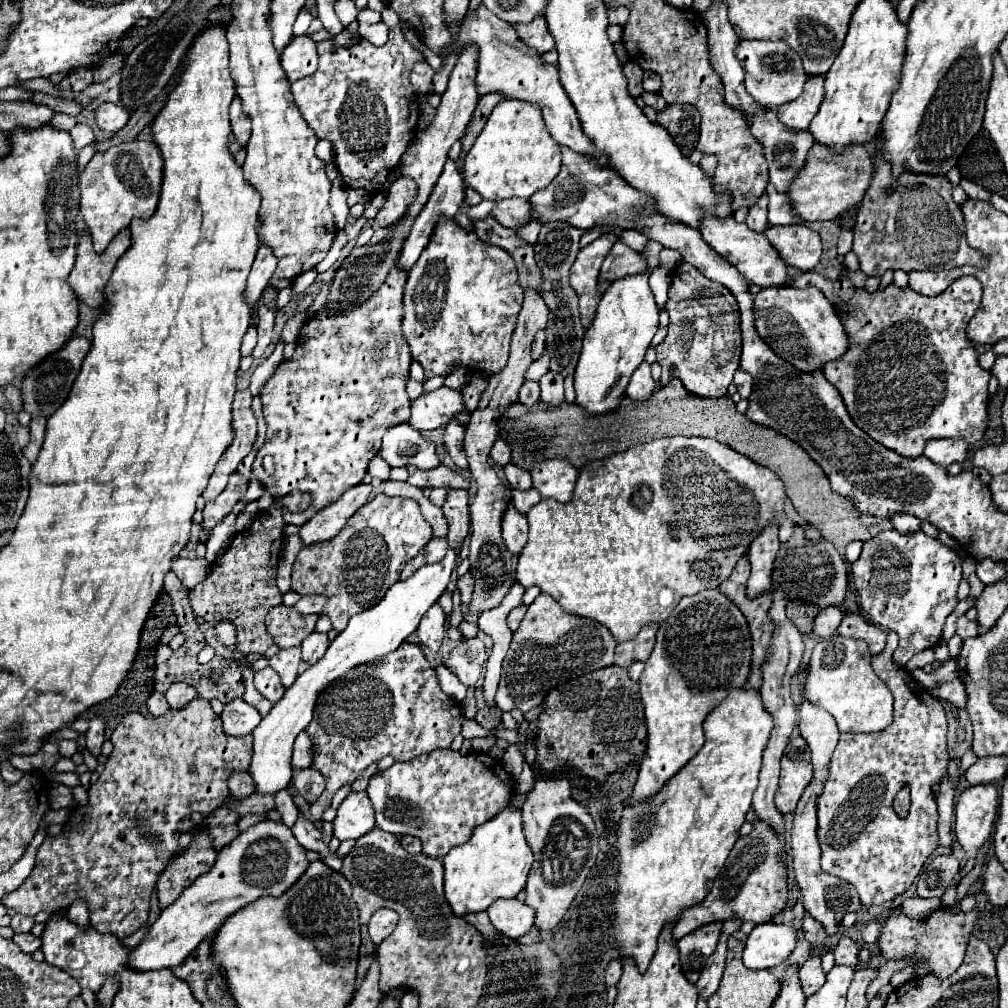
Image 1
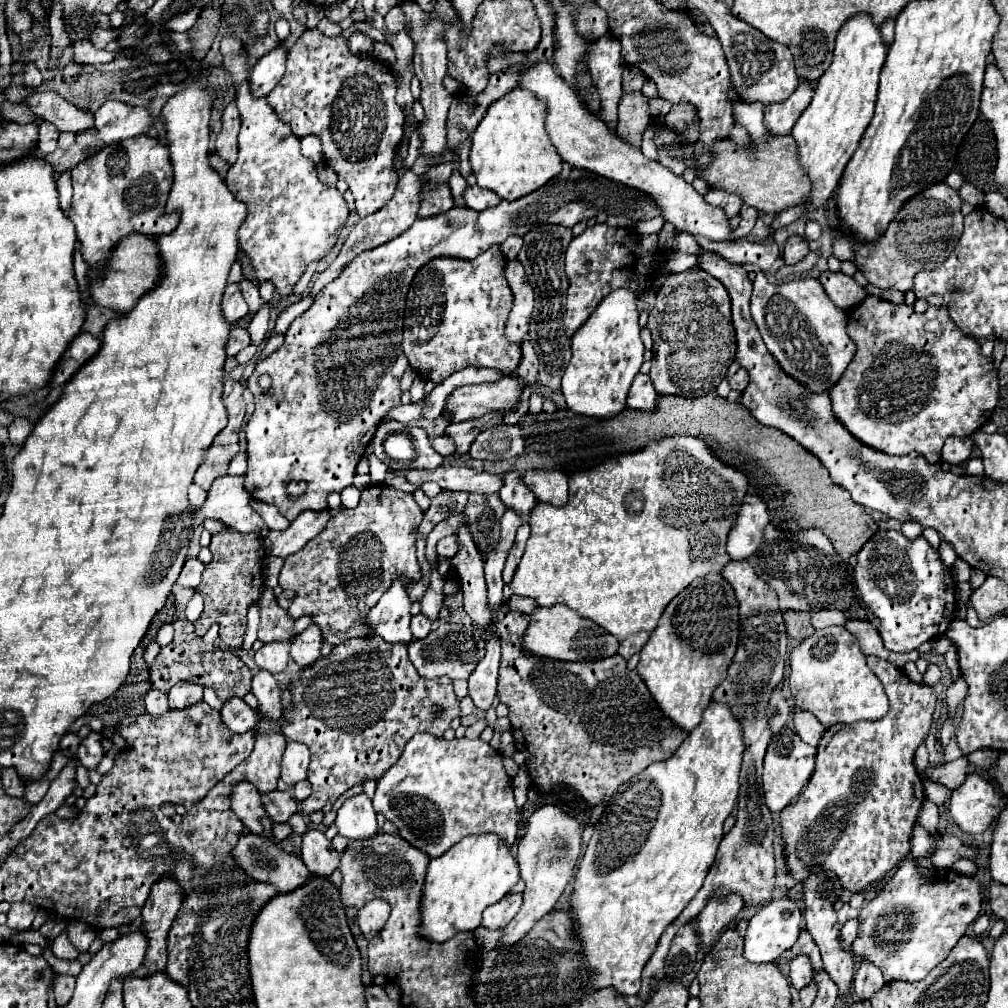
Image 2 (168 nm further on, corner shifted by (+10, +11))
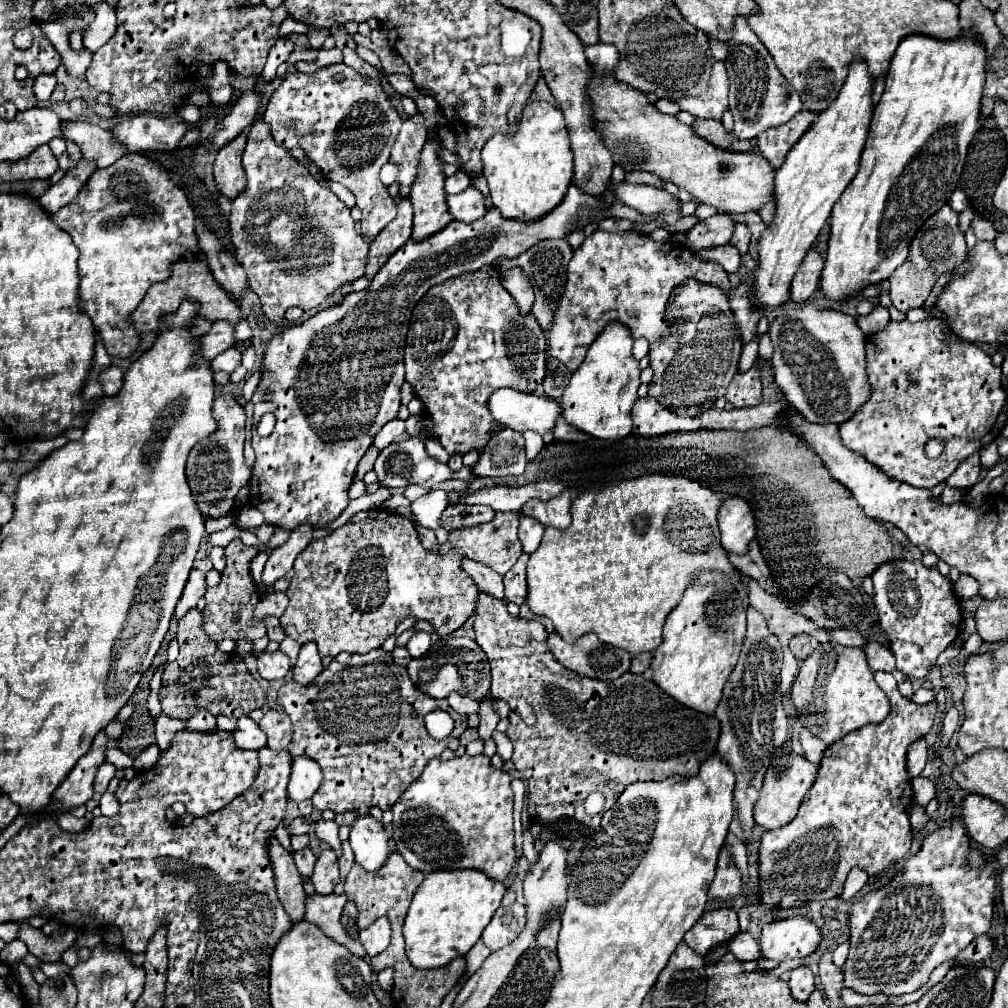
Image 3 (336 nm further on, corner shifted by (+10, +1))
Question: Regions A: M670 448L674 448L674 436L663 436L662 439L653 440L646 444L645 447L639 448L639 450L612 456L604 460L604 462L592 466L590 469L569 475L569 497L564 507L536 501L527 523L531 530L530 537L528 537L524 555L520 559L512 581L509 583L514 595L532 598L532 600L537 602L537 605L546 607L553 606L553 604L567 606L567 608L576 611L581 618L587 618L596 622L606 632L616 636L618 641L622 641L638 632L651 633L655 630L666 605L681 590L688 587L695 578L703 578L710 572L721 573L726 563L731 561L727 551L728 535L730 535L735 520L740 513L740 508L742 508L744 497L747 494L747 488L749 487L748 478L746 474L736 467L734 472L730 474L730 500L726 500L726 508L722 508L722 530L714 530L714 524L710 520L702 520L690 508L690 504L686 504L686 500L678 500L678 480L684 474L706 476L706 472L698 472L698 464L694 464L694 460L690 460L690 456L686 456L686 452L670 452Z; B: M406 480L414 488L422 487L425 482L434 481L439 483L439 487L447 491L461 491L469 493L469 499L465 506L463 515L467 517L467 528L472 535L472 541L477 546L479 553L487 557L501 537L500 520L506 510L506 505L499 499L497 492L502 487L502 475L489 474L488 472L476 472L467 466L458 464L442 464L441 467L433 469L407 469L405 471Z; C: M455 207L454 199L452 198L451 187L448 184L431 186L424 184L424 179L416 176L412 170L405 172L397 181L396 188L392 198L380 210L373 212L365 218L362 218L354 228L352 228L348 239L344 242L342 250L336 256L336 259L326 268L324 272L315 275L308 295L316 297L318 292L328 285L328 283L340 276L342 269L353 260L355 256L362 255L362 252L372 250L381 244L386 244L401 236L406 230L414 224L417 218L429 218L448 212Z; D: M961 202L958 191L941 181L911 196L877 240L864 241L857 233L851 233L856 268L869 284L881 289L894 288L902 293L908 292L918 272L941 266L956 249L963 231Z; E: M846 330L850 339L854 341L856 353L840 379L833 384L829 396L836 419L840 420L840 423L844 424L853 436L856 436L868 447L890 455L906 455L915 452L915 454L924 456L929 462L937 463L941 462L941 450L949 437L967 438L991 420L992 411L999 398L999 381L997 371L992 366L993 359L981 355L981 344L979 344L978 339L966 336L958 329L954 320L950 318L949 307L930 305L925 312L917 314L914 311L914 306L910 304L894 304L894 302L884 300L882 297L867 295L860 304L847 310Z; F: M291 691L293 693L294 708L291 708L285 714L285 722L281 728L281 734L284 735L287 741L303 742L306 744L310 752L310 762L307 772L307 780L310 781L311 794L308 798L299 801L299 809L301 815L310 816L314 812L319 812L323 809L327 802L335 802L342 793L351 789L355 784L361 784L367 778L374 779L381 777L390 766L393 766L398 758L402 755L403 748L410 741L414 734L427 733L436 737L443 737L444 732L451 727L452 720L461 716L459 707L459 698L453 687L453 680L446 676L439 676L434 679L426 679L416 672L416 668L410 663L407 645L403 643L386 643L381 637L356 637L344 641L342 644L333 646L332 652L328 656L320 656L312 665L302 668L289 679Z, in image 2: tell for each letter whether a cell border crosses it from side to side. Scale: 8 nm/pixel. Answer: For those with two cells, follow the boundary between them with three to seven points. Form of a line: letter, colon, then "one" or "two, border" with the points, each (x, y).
A: one
B: two, border (469, 493), (473, 491), (482, 494), (496, 493)
C: two, border (424, 184), (419, 191), (420, 203), (417, 212), (419, 217)
D: one
E: one
F: one

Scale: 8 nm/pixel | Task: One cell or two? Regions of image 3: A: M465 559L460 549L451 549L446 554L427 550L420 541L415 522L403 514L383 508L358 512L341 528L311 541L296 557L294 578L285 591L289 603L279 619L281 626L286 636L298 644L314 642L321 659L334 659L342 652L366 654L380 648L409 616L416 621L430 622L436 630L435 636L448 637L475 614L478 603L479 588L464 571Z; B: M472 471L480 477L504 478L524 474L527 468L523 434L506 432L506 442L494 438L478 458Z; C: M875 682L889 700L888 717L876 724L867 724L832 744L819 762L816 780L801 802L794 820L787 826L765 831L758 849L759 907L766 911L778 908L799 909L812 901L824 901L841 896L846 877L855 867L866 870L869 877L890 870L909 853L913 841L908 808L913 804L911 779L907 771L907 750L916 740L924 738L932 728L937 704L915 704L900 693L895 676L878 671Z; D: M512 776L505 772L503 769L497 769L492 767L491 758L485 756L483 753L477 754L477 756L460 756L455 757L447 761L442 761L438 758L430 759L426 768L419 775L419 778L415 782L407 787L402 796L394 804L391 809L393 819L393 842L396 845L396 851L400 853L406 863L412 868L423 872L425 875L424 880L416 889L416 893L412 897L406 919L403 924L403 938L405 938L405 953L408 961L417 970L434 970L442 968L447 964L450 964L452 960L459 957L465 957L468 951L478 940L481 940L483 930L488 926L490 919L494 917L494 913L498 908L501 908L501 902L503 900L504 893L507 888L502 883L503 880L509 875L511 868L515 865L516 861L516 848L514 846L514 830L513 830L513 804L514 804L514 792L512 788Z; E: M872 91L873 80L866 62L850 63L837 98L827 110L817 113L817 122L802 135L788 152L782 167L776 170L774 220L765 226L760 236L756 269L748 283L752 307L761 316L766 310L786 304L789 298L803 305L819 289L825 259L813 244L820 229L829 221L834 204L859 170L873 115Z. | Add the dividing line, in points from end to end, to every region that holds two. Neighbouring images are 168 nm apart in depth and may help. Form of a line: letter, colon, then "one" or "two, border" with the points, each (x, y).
A: one
B: one
C: one
D: two, border (425, 875), (430, 871), (440, 869), (479, 869), (488, 877), (501, 882)
E: two, border (813, 247), (807, 252), (793, 275), (790, 284), (791, 297)

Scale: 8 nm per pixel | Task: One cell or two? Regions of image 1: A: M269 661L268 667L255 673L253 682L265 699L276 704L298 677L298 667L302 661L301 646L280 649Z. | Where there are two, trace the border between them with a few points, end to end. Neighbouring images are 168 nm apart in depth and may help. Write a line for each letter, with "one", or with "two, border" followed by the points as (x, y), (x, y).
A: two, border (268, 666), (279, 677), (281, 684), (285, 688)

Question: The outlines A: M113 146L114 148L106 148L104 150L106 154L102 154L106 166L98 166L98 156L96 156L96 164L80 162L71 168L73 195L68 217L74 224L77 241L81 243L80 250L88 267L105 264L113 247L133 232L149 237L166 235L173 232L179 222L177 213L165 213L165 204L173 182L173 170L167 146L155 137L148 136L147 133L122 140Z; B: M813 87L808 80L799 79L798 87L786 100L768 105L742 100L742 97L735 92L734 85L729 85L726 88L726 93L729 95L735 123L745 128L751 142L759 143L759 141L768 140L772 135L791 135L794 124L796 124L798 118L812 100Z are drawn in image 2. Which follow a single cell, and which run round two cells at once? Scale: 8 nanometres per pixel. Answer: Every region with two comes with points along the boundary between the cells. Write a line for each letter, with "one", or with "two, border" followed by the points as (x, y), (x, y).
A: one
B: two, border (765, 105), (763, 122), (765, 127), (773, 134)

